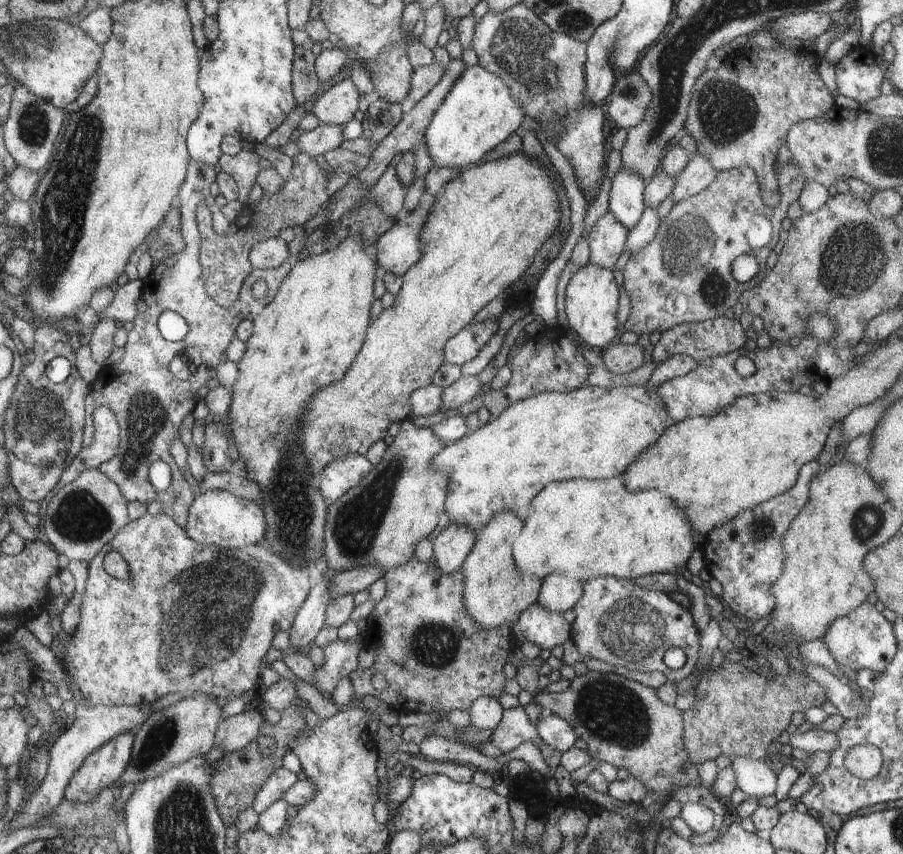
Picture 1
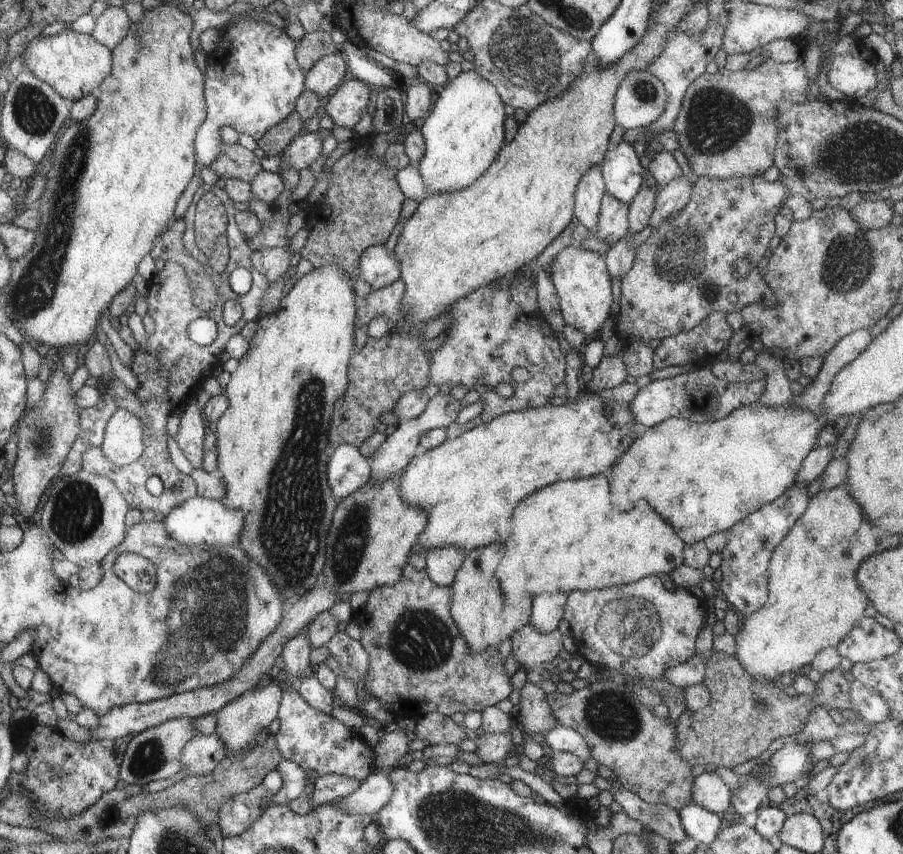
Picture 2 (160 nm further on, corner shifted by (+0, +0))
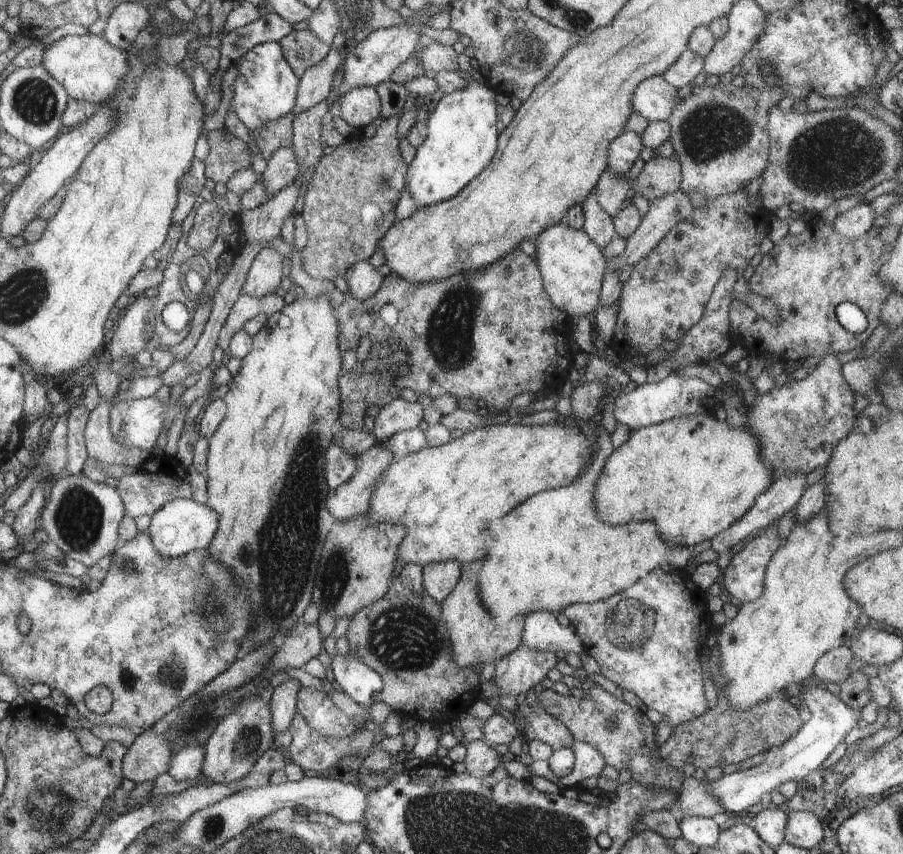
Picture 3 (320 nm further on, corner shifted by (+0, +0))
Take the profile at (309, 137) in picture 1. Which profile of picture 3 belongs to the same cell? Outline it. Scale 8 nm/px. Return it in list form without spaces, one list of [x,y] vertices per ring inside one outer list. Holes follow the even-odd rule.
[[[292,147],[275,150],[267,160],[263,174],[260,175],[267,196],[272,198],[286,185],[292,185],[295,182],[298,169],[297,156],[293,153]]]

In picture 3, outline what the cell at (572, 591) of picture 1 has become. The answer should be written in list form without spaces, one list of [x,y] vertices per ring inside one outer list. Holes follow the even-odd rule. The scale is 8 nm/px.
[[[536,611],[525,618],[525,628],[521,638],[521,644],[528,648],[546,652],[575,652],[582,654],[585,650],[582,639],[578,636],[573,626],[560,626],[556,620],[556,614],[550,611]]]

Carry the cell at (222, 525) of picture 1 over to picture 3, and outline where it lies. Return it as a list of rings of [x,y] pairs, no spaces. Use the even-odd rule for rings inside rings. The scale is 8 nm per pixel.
[[[174,499],[159,508],[152,516],[150,524],[145,528],[153,539],[154,548],[163,557],[176,558],[192,554],[193,550],[208,548],[217,534],[220,516],[209,505],[198,504],[190,499]]]

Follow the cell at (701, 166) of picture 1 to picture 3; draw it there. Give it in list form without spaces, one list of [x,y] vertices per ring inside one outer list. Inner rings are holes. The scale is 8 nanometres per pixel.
[[[678,189],[676,192],[665,194],[658,197],[649,205],[647,214],[642,218],[638,228],[626,238],[626,247],[624,253],[619,256],[607,259],[607,272],[622,272],[625,268],[632,268],[639,260],[642,260],[654,247],[668,234],[668,231],[676,226],[680,221],[689,219],[695,208],[692,204],[692,197],[689,197],[684,191]]]

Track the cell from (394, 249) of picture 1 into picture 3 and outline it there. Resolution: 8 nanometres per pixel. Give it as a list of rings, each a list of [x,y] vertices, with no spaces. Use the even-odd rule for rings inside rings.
[[[368,261],[354,264],[343,277],[348,284],[350,295],[357,297],[359,301],[374,296],[384,282],[384,276],[378,272],[378,268],[372,267]]]

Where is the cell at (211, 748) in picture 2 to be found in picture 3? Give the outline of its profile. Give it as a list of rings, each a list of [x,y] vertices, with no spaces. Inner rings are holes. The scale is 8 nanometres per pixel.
[[[192,745],[172,755],[169,760],[168,774],[177,782],[196,778],[201,771],[205,759],[203,747]]]

